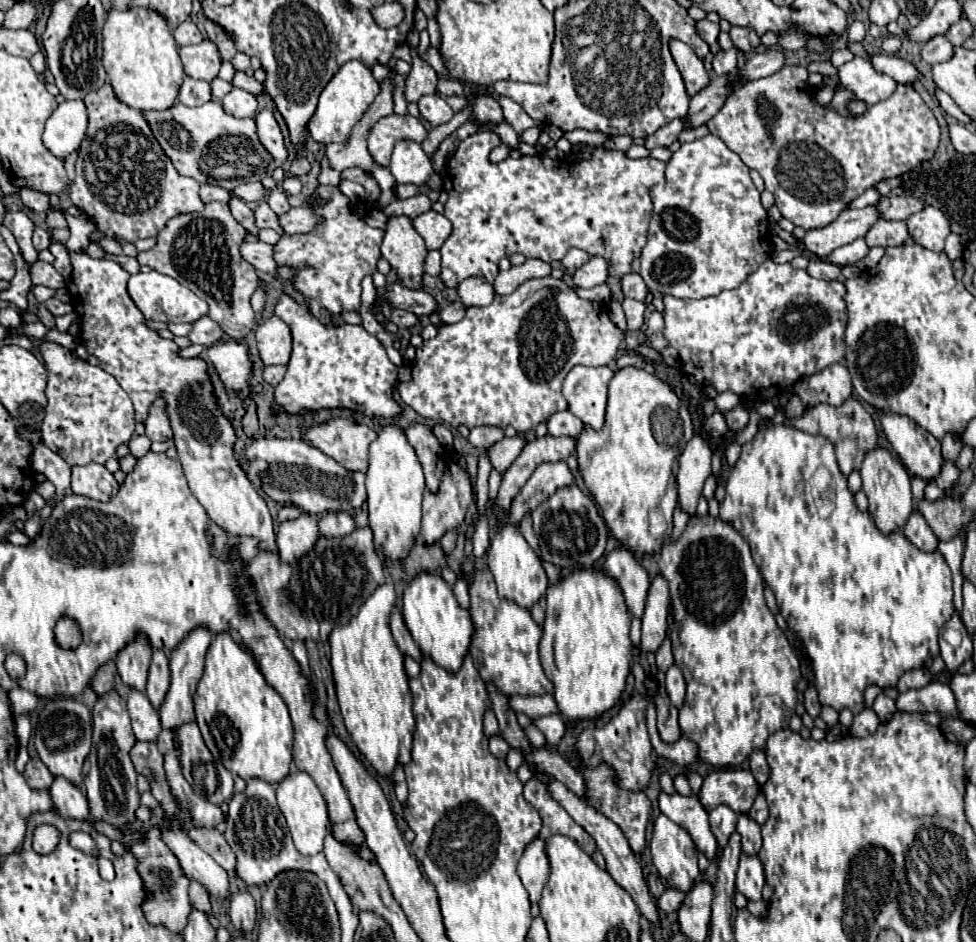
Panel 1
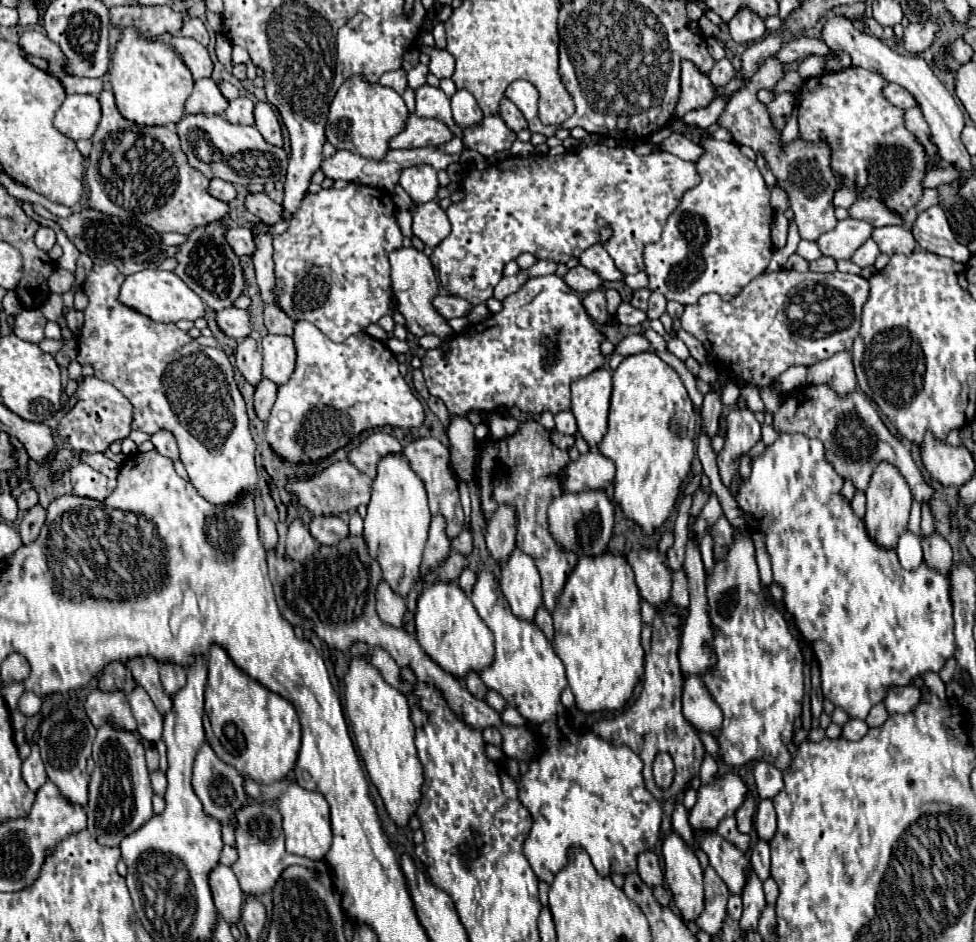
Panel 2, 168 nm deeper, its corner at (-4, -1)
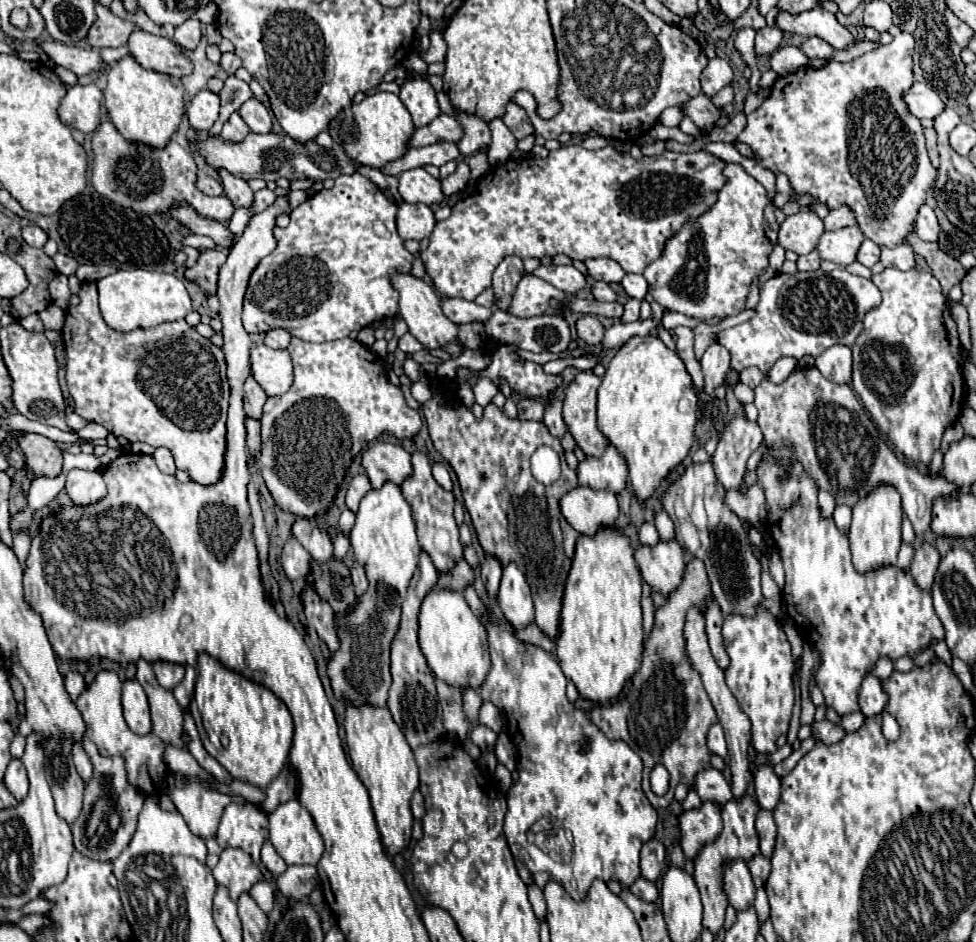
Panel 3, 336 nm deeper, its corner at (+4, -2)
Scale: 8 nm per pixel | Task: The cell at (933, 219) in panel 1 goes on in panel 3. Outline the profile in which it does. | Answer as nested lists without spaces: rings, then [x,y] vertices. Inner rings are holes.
[[[923,204],[919,208],[917,222],[915,222],[915,232],[925,242],[937,242],[939,222],[937,222],[937,216],[935,216],[935,212],[933,212],[933,208],[929,204]]]

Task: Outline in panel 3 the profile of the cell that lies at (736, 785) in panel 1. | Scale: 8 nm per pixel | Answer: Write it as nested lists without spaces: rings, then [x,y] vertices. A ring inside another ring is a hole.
[[[703,802],[699,810],[687,810],[679,818],[681,848],[687,860],[695,860],[705,844],[711,844],[721,832],[721,808],[713,802]]]

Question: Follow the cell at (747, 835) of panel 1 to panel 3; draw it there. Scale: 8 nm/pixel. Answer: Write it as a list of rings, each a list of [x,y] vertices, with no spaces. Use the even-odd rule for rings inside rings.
[[[759,854],[759,856],[755,856],[753,860],[749,860],[747,866],[749,866],[749,870],[751,870],[751,876],[753,876],[755,886],[757,886],[757,888],[765,886],[767,878],[769,878],[769,872],[771,872],[771,860]]]

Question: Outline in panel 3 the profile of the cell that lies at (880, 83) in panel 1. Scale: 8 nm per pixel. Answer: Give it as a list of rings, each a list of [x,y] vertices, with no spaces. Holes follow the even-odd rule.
[[[915,82],[913,88],[909,88],[909,92],[905,94],[905,102],[909,106],[909,112],[913,112],[913,116],[917,118],[937,118],[945,110],[939,94],[923,82]]]

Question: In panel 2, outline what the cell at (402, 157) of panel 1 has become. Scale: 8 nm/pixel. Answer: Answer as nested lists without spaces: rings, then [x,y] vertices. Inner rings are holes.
[[[429,165],[407,167],[405,171],[401,171],[399,185],[407,191],[407,195],[413,201],[419,201],[419,203],[433,201],[437,195],[437,189],[439,189],[437,171]]]

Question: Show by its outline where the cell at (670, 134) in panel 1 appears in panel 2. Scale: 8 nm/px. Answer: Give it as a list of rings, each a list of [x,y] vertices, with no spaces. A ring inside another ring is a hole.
[[[713,99],[707,107],[689,111],[685,117],[681,117],[681,123],[685,127],[693,127],[693,129],[707,129],[717,121],[717,115],[721,115],[721,111],[725,109],[727,99]]]

